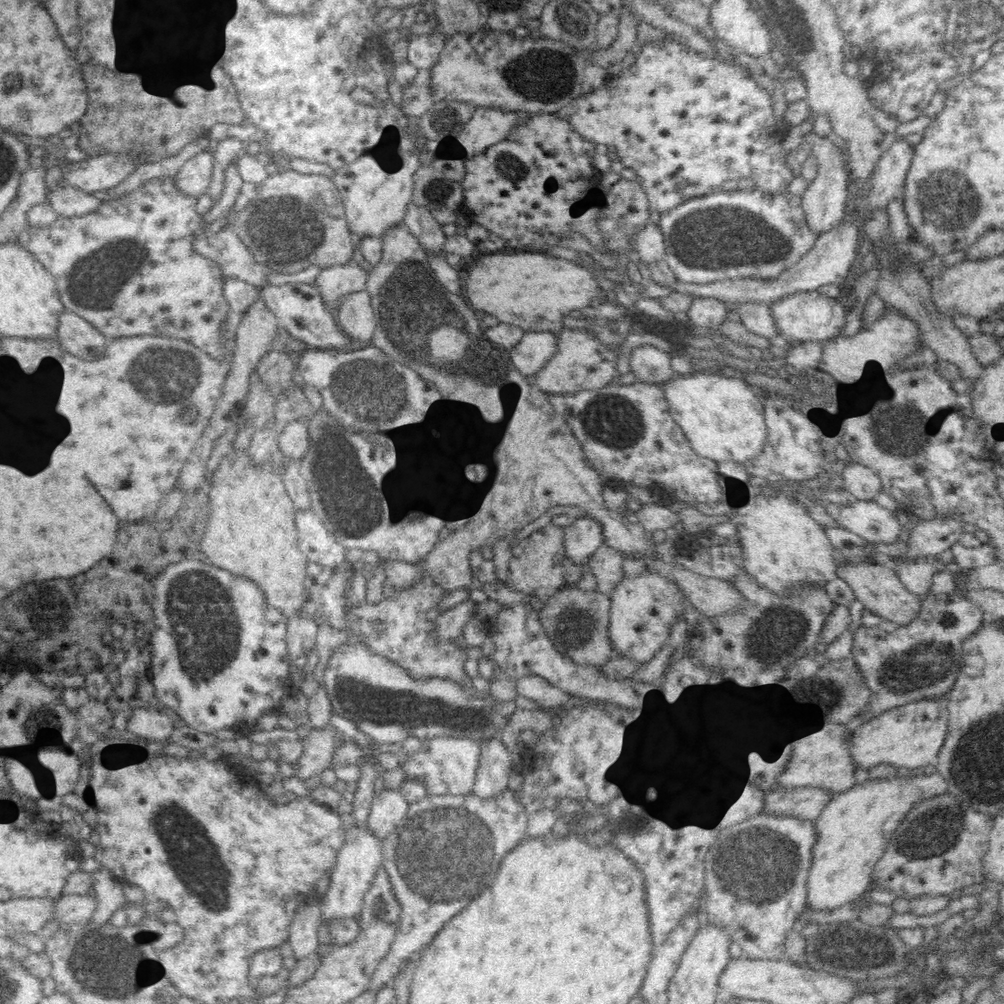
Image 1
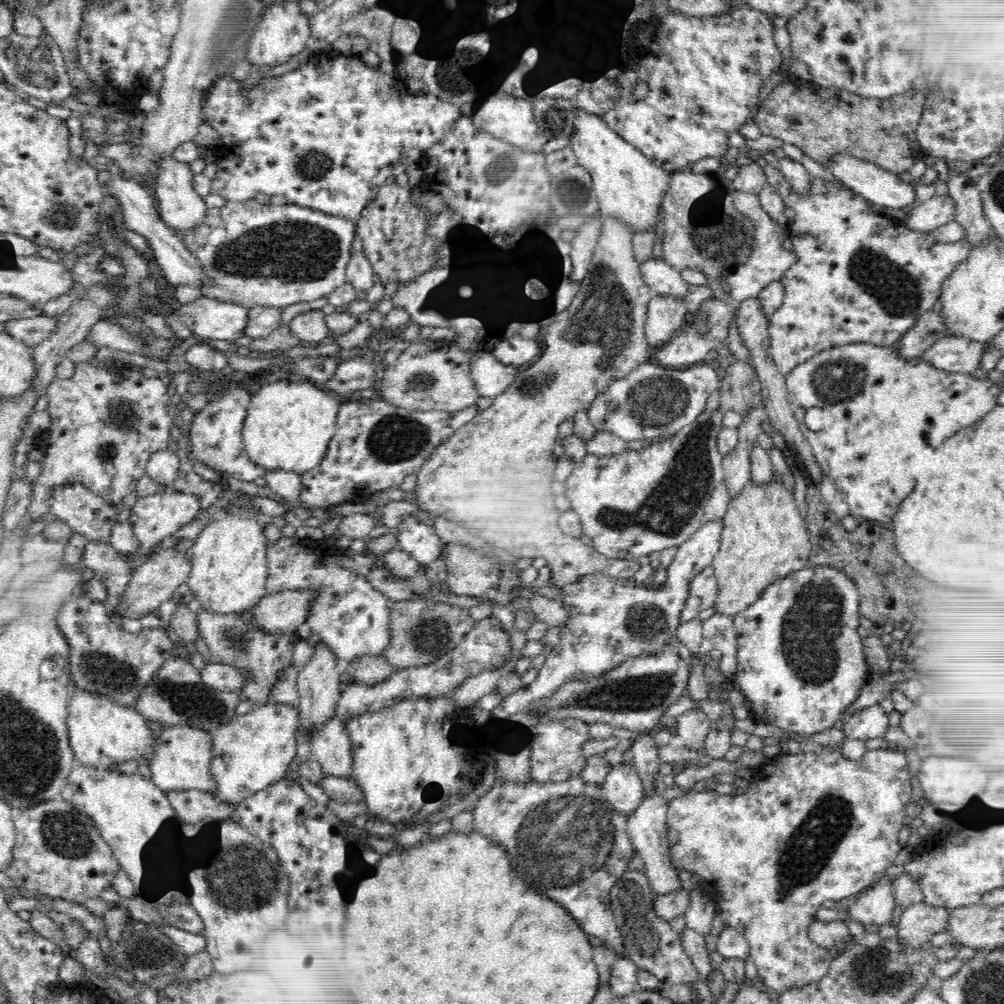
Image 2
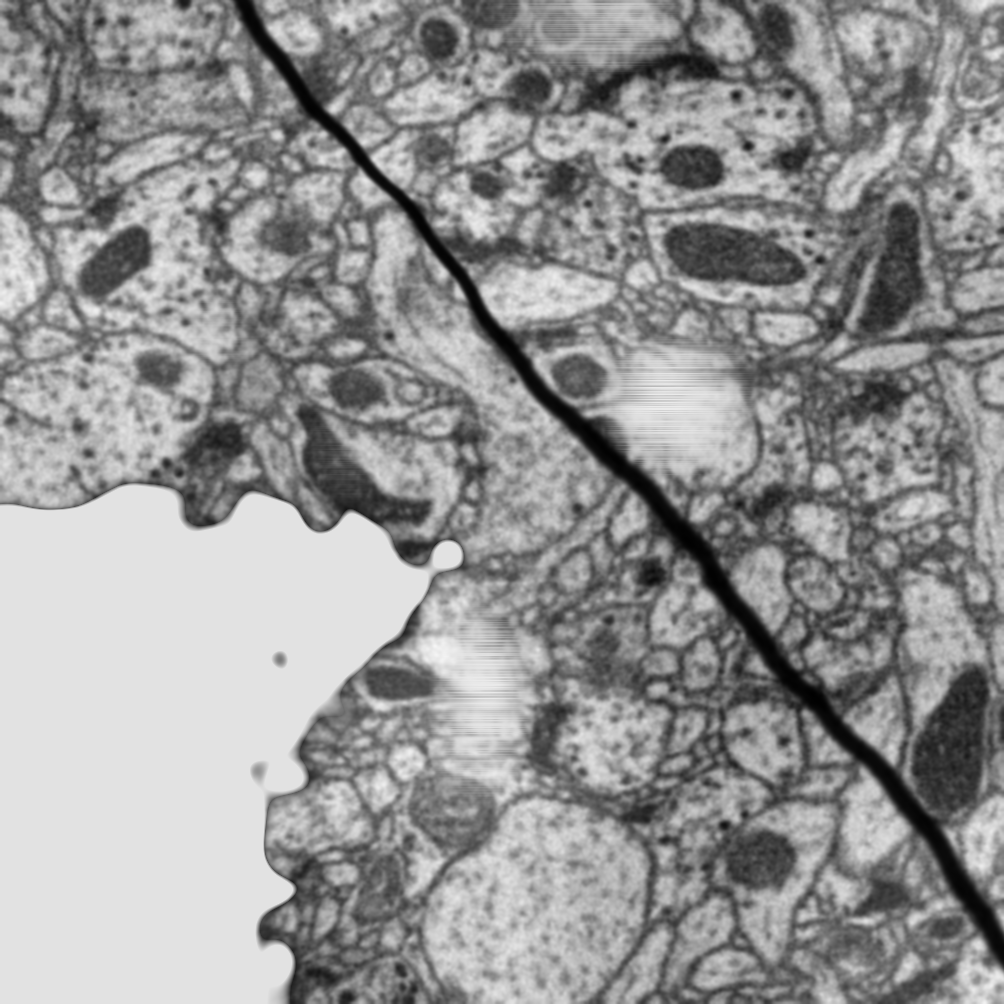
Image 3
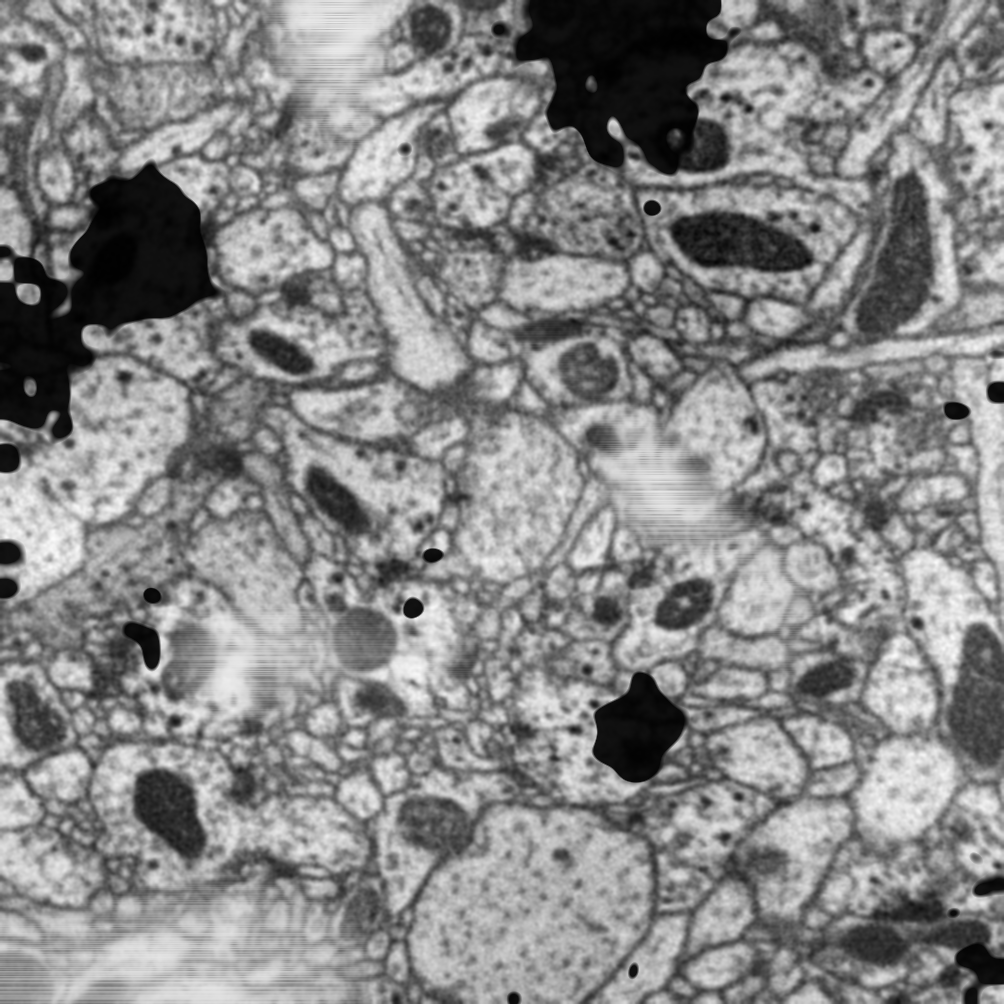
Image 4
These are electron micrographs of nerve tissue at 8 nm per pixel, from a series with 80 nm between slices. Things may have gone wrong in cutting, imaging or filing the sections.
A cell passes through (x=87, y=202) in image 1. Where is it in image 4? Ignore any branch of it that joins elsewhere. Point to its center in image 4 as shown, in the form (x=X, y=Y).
(x=56, y=176)

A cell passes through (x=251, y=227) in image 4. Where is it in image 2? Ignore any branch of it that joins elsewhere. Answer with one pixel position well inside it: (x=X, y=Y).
(x=769, y=261)

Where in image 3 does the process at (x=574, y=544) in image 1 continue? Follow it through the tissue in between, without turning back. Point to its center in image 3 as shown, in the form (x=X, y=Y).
(x=633, y=517)

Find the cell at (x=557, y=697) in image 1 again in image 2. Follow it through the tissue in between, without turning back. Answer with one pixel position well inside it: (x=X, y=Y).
(x=464, y=695)

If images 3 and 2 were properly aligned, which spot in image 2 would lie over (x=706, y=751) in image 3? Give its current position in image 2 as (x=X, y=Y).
(x=301, y=767)

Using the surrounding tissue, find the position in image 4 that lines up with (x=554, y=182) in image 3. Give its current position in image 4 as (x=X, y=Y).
(x=552, y=169)

